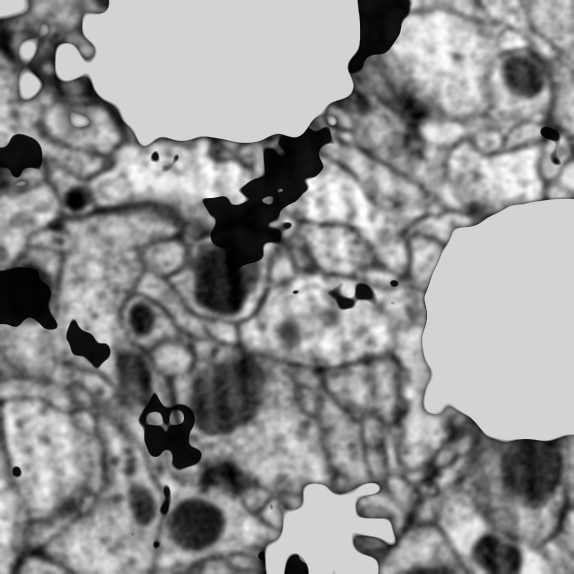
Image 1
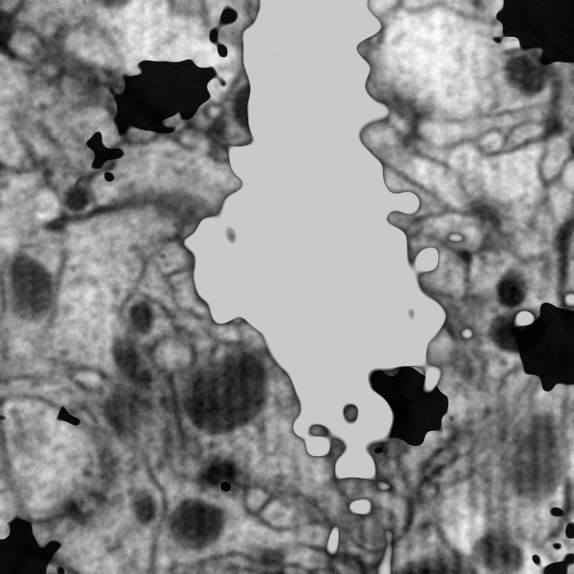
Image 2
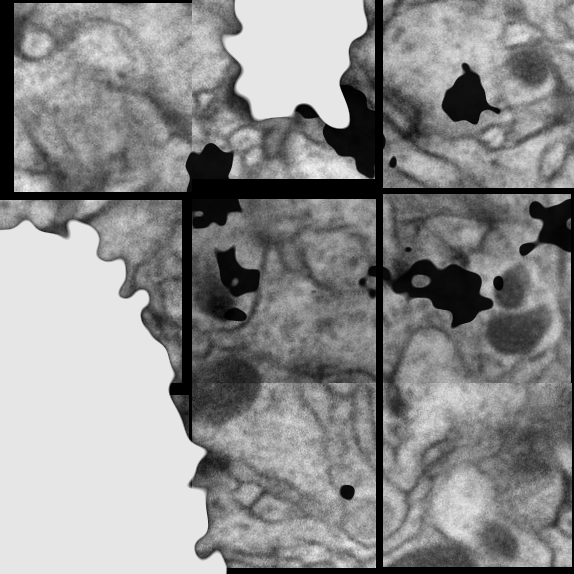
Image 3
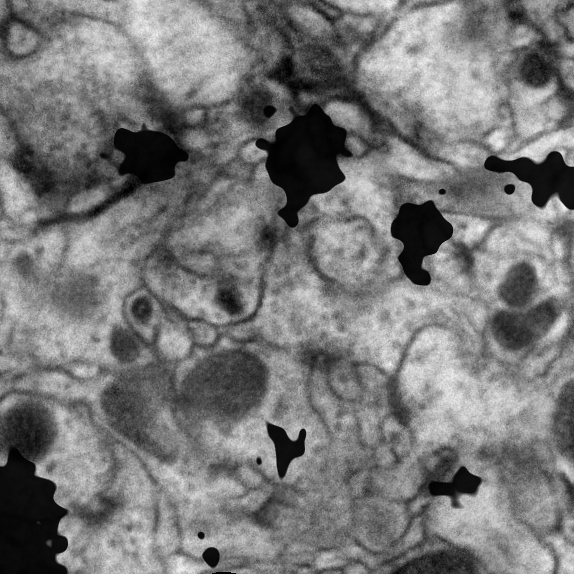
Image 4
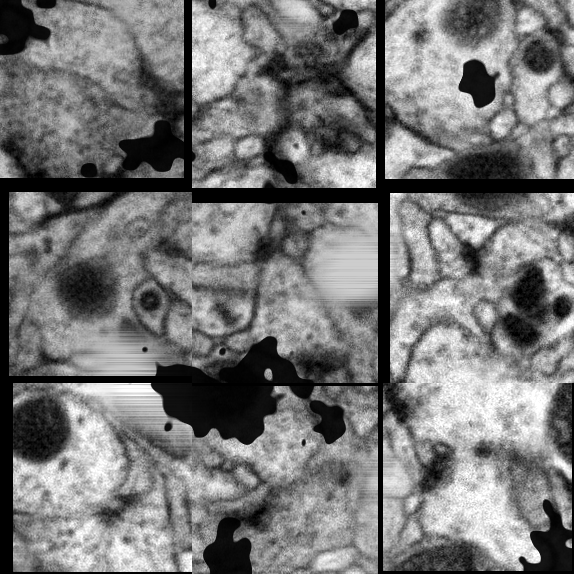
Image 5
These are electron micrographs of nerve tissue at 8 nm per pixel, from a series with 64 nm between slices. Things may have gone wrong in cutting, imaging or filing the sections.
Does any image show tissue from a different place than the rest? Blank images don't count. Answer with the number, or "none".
none

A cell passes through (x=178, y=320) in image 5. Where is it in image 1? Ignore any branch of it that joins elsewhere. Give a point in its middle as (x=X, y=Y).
(x=173, y=359)

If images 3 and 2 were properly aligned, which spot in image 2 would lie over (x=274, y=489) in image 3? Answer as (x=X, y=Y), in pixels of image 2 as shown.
(x=281, y=495)

